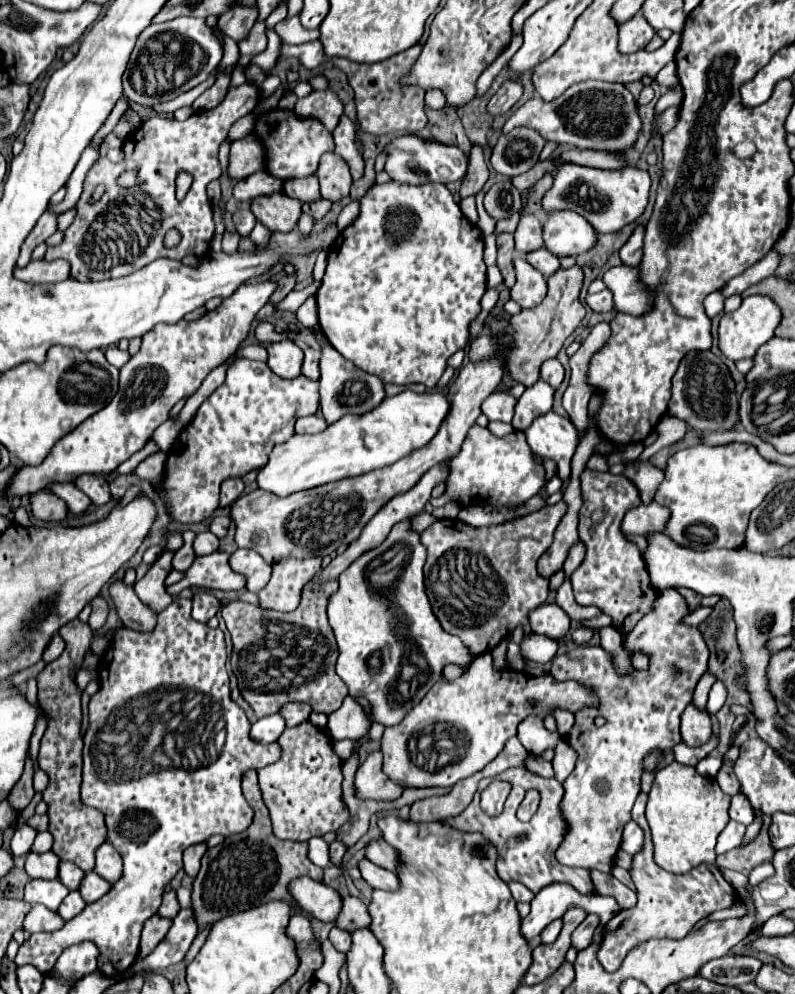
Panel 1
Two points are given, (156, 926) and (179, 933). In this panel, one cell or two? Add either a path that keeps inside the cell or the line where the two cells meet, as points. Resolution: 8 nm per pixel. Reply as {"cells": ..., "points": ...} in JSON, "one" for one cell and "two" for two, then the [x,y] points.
{"cells":"two","points":[[139,957],[146,957],[154,951],[154,948],[170,930],[172,919]]}

